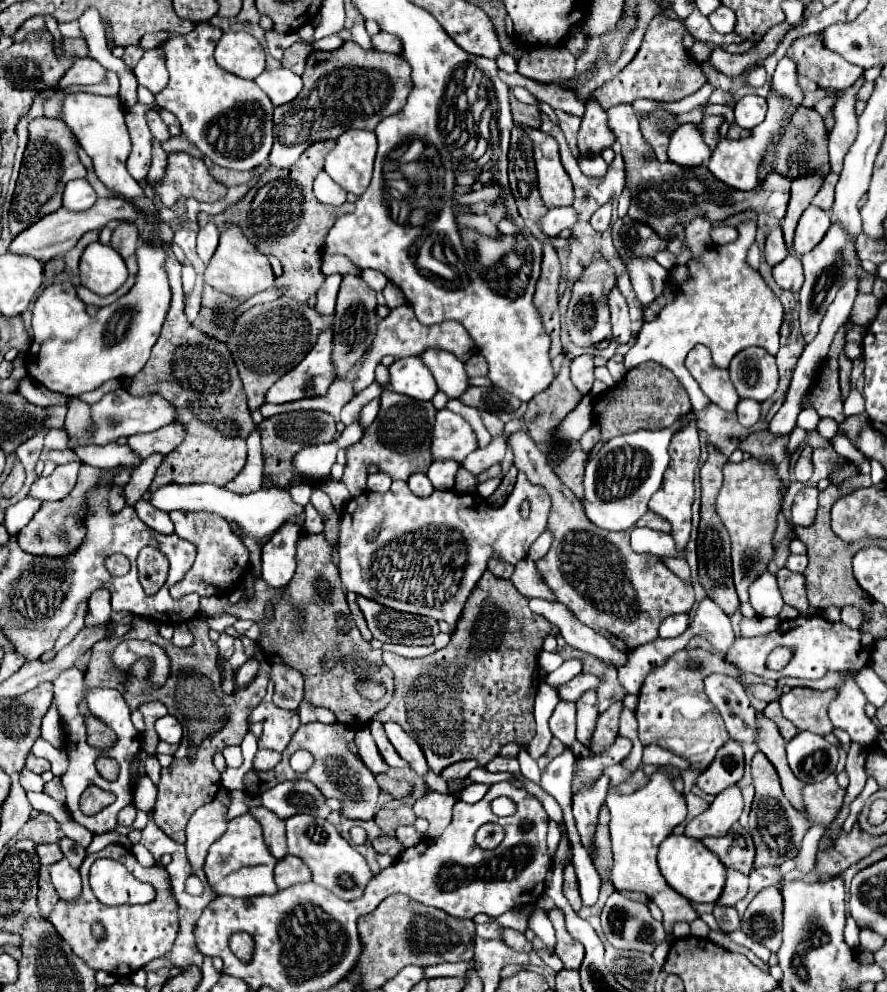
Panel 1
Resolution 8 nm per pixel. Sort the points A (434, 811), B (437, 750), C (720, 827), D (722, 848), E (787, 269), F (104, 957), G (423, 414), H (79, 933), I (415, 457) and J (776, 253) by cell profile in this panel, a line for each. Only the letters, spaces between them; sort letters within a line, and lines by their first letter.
A
B
C
D
E
F H
G I
J

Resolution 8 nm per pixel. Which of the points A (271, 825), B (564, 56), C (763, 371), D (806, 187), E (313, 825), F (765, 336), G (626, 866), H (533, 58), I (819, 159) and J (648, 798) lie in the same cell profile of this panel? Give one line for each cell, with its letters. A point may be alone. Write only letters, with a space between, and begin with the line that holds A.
A
B H
C
D
E
F
G J
I

